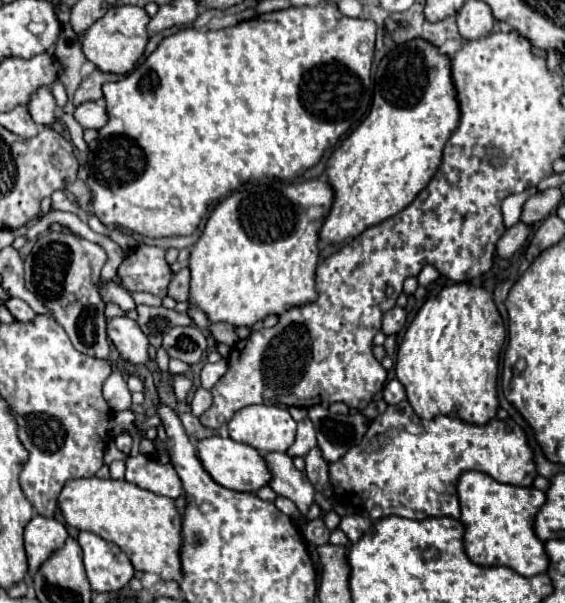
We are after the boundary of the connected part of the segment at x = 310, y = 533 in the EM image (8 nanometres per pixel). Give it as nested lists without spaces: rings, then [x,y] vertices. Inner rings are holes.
[[[317,518],[317,520],[311,520],[311,522],[305,526],[303,534],[305,534],[305,540],[307,540],[309,544],[321,546],[321,544],[329,542],[329,534],[331,534],[331,530],[323,524],[321,518]]]

